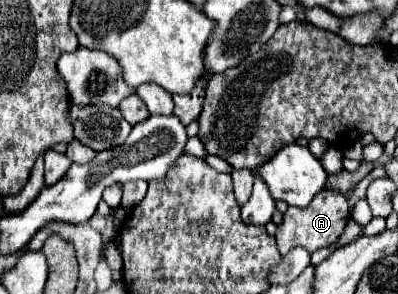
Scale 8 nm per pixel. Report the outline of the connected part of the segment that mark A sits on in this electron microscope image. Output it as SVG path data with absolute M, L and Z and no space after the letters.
M324 187L304 209L288 207L282 223L276 227L276 245L280 255L286 255L292 247L304 247L308 253L314 253L316 249L334 245L338 237L344 233L348 215L350 215L350 207L346 197L330 187Z

